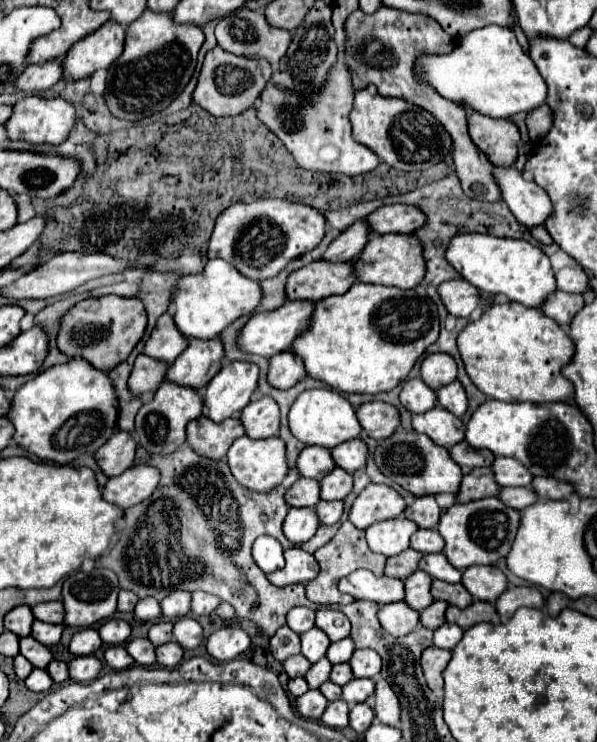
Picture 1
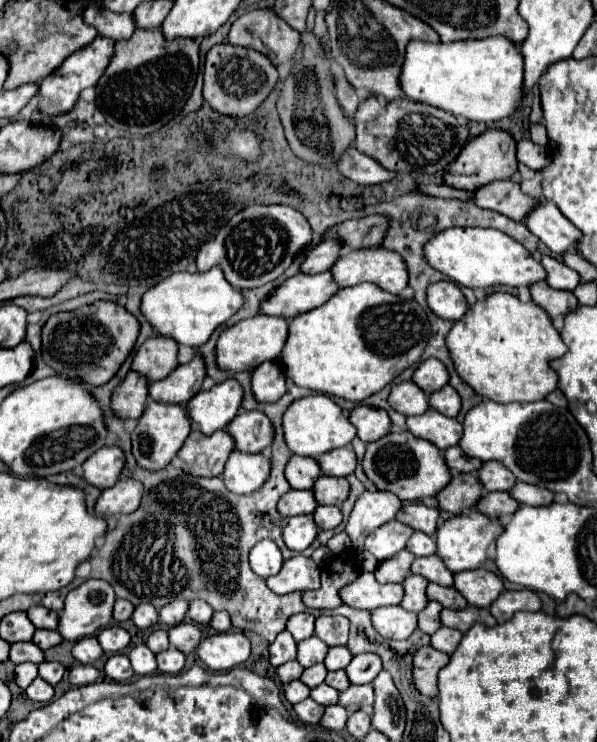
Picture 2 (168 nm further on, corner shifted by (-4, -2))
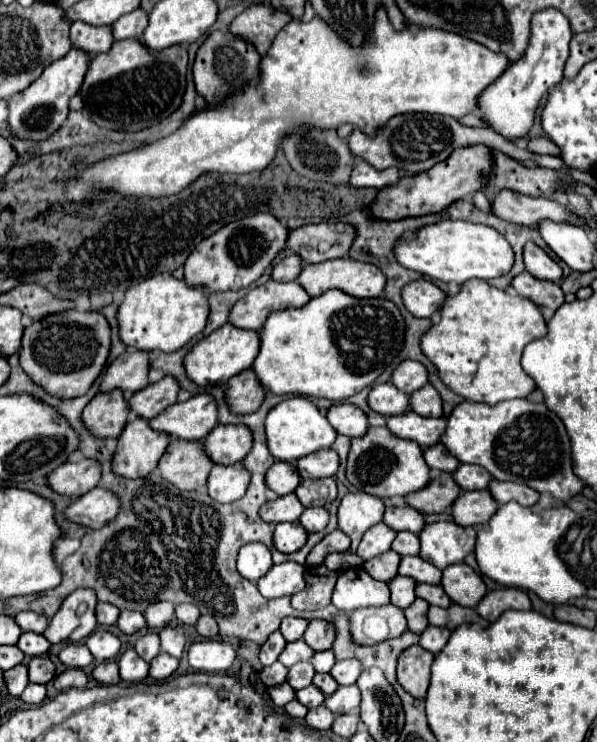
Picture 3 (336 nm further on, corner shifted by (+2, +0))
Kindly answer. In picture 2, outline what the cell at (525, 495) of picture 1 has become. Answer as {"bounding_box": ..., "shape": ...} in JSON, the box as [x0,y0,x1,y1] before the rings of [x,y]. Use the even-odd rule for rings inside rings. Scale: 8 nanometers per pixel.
{"bounding_box":[475,492,519,516],"shape":[[[485,492],[475,506],[485,516],[511,516],[517,512],[519,502],[513,500],[507,492]]]}

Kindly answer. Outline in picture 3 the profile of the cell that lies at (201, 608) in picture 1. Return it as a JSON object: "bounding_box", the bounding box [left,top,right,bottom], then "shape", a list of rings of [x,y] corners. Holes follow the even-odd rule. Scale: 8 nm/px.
{"bounding_box":[175,604,201,624],"shape":[[[185,604],[175,606],[175,618],[179,620],[179,624],[195,624],[199,616],[201,612],[197,606],[185,606]]]}

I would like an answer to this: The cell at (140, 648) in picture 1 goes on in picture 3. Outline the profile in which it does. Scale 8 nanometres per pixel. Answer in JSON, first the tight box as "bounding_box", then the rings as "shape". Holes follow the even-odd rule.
{"bounding_box":[119,648,149,682],"shape":[[[129,648],[119,656],[119,672],[123,682],[143,682],[149,676],[149,664],[139,658],[139,654]]]}

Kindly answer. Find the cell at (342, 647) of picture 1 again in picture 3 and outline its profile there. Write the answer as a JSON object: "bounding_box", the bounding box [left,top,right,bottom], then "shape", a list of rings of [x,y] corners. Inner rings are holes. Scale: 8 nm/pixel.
{"bounding_box":[311,650,335,672],"shape":[[[325,650],[325,652],[317,652],[311,658],[311,664],[315,666],[315,672],[329,672],[335,664],[335,654],[333,650]]]}

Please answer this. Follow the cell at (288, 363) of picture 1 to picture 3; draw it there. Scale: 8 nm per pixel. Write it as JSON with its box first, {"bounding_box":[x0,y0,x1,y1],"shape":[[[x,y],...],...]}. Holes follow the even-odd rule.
{"bounding_box":[225,368,265,414],"shape":[[[249,368],[229,380],[225,398],[233,412],[249,414],[261,406],[261,402],[265,400],[265,390],[259,384],[259,380],[255,378],[255,372]]]}

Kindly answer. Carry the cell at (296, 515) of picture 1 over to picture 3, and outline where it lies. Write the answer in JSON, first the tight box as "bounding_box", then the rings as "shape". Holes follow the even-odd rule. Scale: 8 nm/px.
{"bounding_box":[273,522,307,554],"shape":[[[281,522],[275,526],[273,544],[279,552],[285,552],[285,554],[297,552],[305,546],[305,542],[307,542],[307,532],[299,522]]]}

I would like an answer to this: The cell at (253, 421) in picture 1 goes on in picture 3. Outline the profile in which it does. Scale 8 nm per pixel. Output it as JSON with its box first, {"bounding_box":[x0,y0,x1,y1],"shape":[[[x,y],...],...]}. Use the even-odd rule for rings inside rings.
{"bounding_box":[203,424,253,464],"shape":[[[219,424],[203,442],[215,464],[237,464],[251,452],[253,434],[245,424]]]}

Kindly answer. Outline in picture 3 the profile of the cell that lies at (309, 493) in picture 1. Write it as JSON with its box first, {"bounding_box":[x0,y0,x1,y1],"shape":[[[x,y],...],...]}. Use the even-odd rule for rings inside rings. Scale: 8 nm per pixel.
{"bounding_box":[259,494,305,524],"shape":[[[285,494],[285,496],[277,496],[275,500],[269,500],[267,504],[263,504],[259,514],[265,522],[279,524],[279,522],[299,520],[303,510],[305,508],[303,508],[303,504],[299,502],[299,498],[295,494]]]}

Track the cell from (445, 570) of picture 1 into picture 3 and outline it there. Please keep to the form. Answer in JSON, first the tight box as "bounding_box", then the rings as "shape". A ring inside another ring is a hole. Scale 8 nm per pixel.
{"bounding_box":[399,556,441,584],"shape":[[[403,556],[399,564],[399,574],[409,576],[417,582],[441,584],[441,570],[431,566],[431,562],[423,560],[421,556]]]}

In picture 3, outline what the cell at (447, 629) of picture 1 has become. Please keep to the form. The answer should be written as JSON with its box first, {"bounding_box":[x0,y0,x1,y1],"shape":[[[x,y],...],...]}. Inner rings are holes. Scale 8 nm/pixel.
{"bounding_box":[419,626,451,654],"shape":[[[427,626],[427,630],[421,634],[421,640],[419,640],[419,644],[421,644],[425,650],[429,650],[429,652],[437,654],[437,652],[439,652],[439,650],[441,650],[441,648],[447,644],[449,636],[451,636],[451,632],[449,632],[447,628]]]}

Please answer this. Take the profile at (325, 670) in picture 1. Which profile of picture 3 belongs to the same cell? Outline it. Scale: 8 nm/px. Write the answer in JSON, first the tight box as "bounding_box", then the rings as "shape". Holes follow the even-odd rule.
{"bounding_box":[287,662,315,690],"shape":[[[299,662],[295,664],[293,668],[289,668],[289,676],[287,676],[287,682],[299,690],[299,688],[305,688],[313,682],[313,676],[315,676],[315,670],[313,670],[313,664],[311,662]]]}

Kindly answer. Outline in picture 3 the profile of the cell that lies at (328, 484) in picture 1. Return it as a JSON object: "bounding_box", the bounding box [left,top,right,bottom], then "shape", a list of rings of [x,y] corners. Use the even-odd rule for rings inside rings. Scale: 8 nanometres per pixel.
{"bounding_box":[295,478,337,508],"shape":[[[307,478],[295,490],[297,498],[305,508],[309,506],[329,506],[337,496],[337,482],[335,478]]]}

